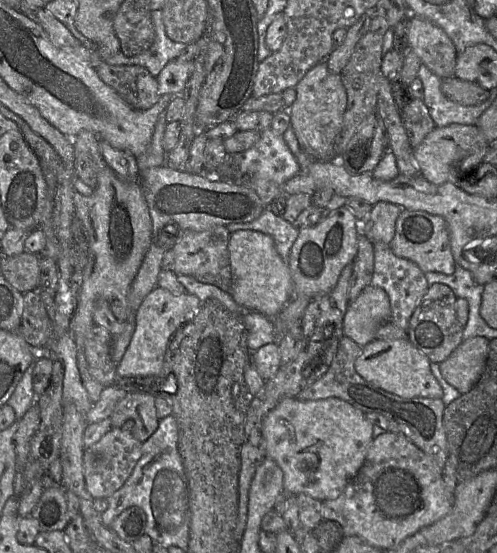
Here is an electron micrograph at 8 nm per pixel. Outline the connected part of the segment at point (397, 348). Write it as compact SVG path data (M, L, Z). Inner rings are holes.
M376 338L364 347L355 361L357 373L368 382L403 398L442 399L443 390L430 369L431 361L408 339Z

